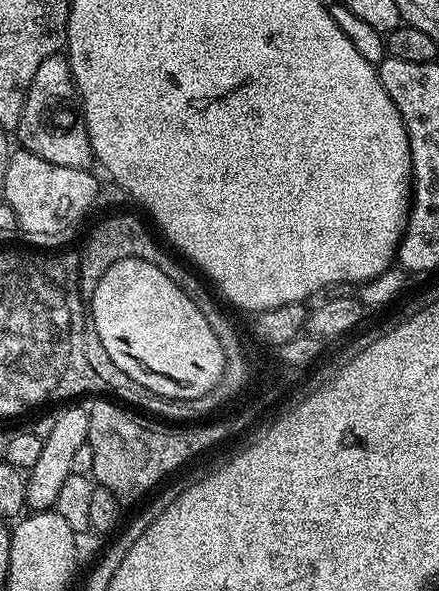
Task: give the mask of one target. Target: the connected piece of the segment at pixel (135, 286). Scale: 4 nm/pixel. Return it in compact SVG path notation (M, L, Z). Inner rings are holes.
M141 257L118 259L105 271L102 279L98 279L94 294L96 301L93 311L98 339L102 339L106 355L110 355L131 379L136 379L158 395L179 401L198 399L224 380L226 358L223 343L218 335L214 335L210 323L206 323L206 315L202 315L196 304L154 263Z

